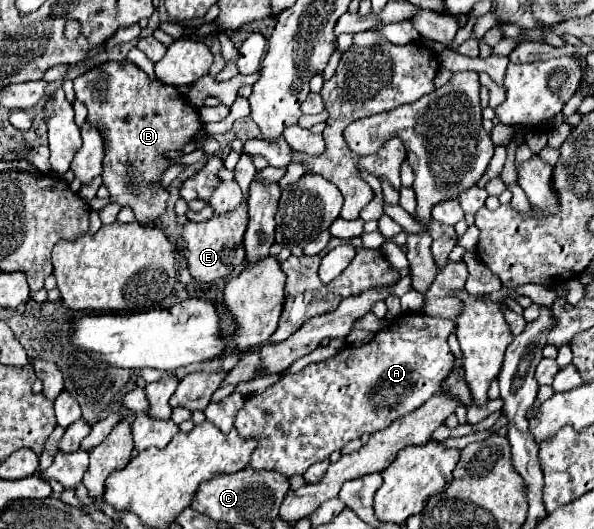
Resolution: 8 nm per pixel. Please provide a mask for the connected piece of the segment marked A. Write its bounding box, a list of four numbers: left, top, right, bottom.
[235,314,455,478]

